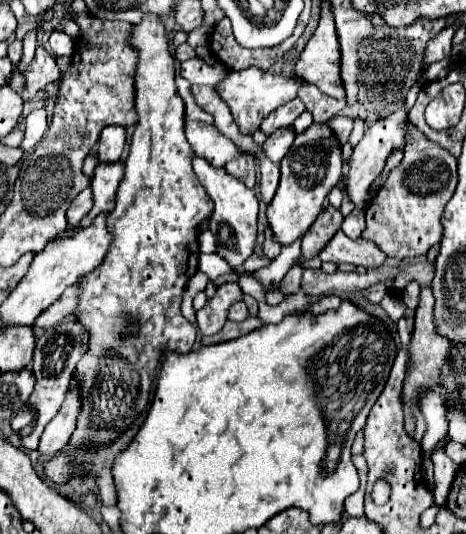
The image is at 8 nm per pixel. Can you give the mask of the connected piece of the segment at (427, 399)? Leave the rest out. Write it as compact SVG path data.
M424 392L420 396L420 412L426 420L426 434L422 436L424 458L432 458L434 450L448 436L448 410L440 392Z

